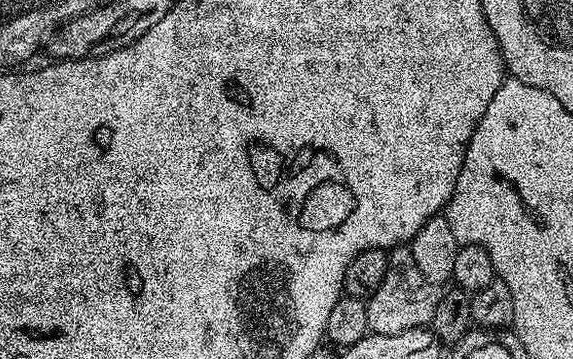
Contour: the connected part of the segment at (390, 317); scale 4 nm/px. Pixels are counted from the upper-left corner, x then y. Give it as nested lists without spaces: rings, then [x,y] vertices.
[[[408,246],[394,247],[389,251],[387,273],[383,277],[383,285],[379,287],[366,302],[367,325],[374,335],[390,335],[403,333],[416,327],[428,328],[435,316],[442,292],[438,284],[427,281],[423,273],[419,273],[419,265],[415,265],[415,257]]]

